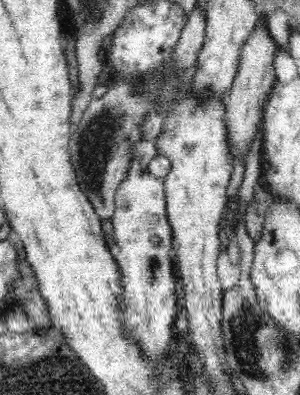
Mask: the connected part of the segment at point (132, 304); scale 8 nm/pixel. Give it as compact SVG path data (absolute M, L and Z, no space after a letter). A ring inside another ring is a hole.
M142 140L131 146L129 171L116 191L115 211L110 220L115 241L113 258L119 266L123 285L123 295L117 299L122 337L134 341L146 360L160 362L168 356L168 342L181 299L176 295L170 255L174 236L167 217L164 183L148 171L148 164L156 154L155 142Z

